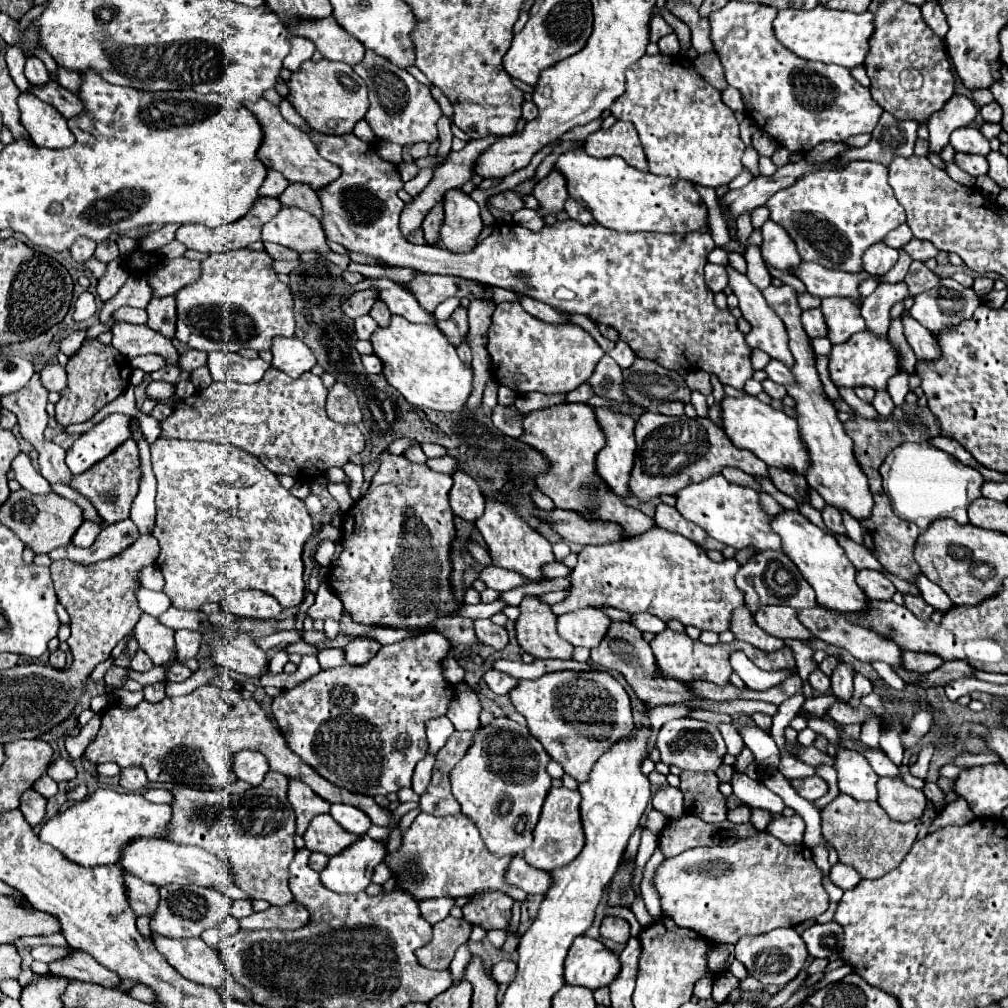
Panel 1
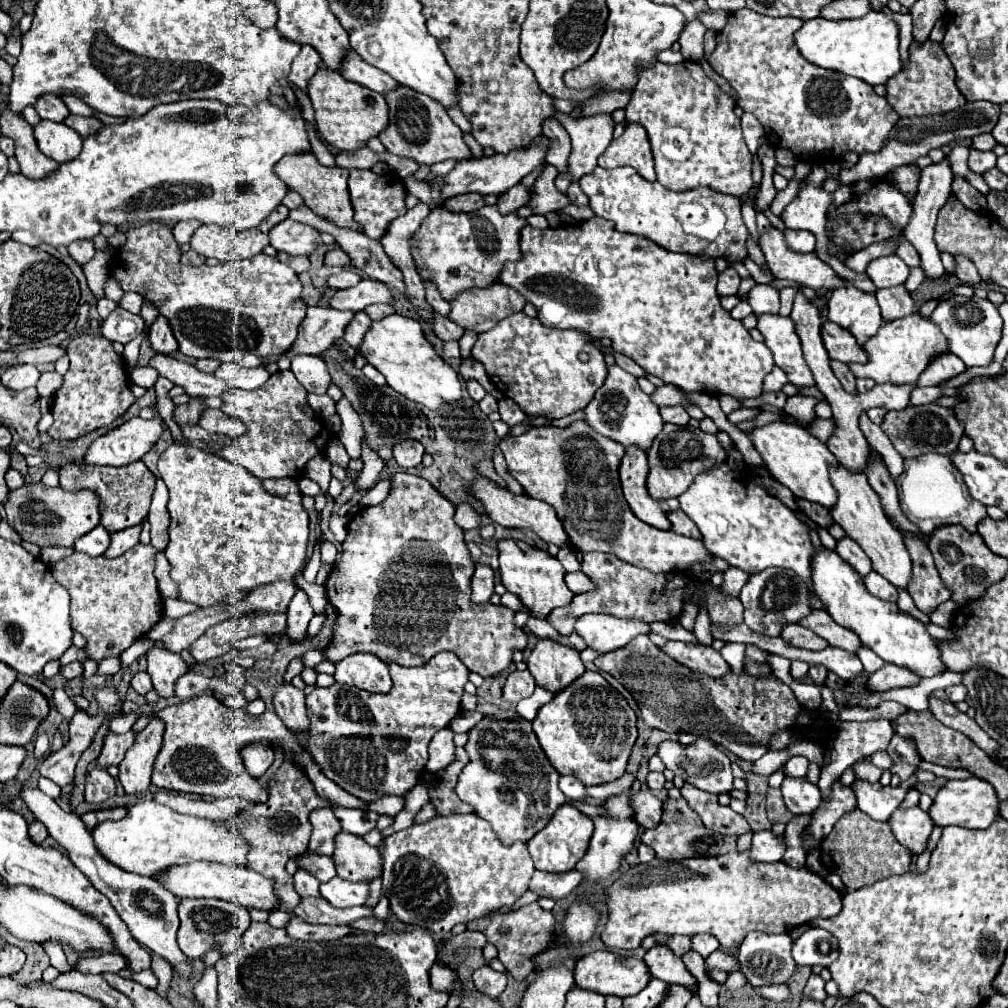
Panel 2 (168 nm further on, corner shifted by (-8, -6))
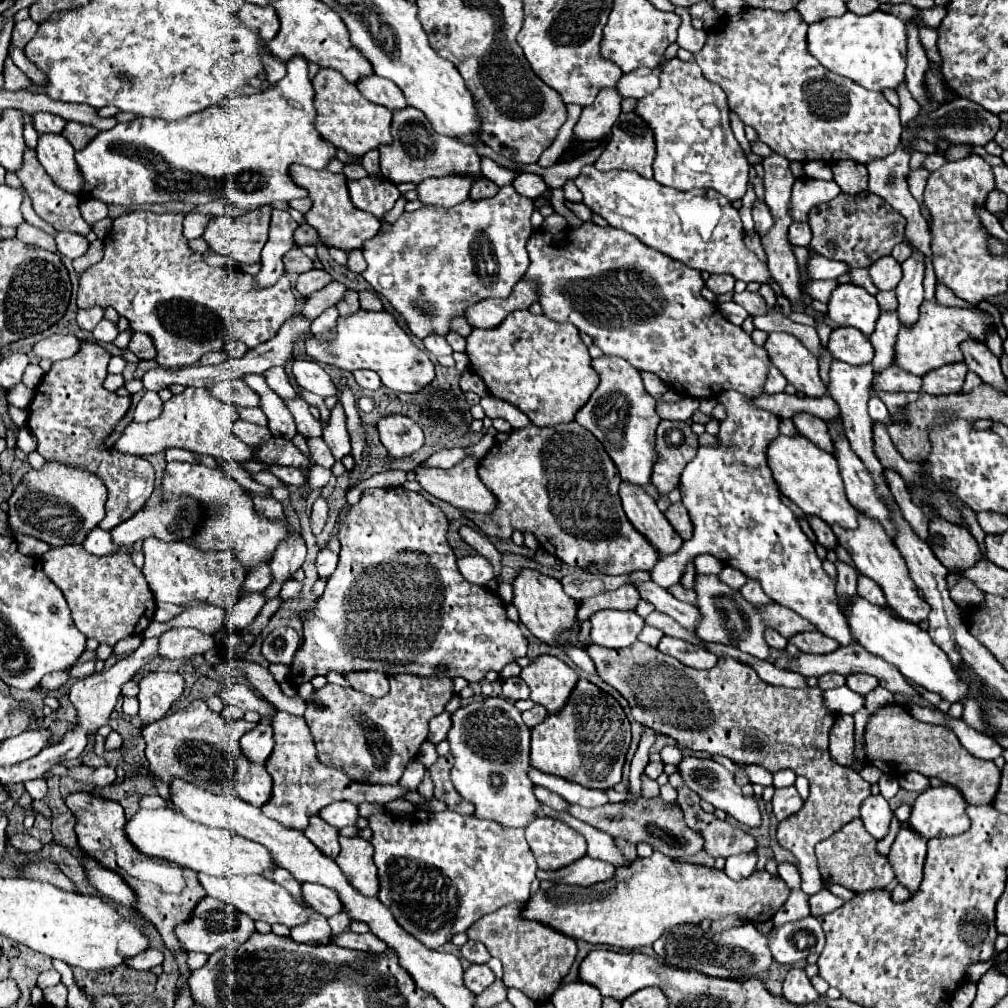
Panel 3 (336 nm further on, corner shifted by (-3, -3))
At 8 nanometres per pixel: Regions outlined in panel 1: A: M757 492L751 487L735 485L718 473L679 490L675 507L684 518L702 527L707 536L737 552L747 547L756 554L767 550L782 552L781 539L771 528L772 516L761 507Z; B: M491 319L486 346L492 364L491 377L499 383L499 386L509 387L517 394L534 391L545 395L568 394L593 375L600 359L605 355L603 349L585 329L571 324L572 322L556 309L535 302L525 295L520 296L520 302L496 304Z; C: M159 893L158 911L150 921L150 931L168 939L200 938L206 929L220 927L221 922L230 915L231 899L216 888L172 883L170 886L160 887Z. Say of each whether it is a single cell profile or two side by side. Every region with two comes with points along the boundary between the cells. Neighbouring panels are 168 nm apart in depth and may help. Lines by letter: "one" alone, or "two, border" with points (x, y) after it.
A: one
B: two, border (520, 302), (520, 305), (525, 310), (545, 322), (570, 324)
C: one

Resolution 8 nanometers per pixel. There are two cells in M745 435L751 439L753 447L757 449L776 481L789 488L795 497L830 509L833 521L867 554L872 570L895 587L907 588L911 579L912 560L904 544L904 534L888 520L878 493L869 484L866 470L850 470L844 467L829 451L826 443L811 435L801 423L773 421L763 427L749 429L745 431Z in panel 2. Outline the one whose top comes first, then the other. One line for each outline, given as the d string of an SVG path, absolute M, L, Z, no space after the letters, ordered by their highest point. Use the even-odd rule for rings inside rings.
M778 420L763 427L753 427L745 431L745 435L751 439L772 477L789 488L795 497L819 503L827 509L835 505L837 493L831 483L829 470L838 459L829 451L826 443L811 435L803 424Z
M836 462L834 466L830 466L829 473L837 493L837 502L830 508L833 521L844 529L844 534L861 546L871 561L872 570L895 587L907 588L911 579L912 560L904 544L904 534L888 520L878 493L869 484L866 470L850 470L842 462Z

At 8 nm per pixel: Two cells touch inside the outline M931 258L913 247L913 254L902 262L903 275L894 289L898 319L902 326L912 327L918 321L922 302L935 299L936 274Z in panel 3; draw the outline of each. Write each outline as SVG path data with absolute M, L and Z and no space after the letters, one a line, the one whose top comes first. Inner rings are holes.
M913 247L913 254L902 262L903 275L894 289L898 307L898 319L902 326L912 327L918 321L919 308L924 302L923 280L925 274L925 253Z
M927 255L924 259L925 265L925 274L923 283L923 290L924 290L924 300L933 301L935 299L935 286L936 286L936 274L934 272L934 266L932 266L931 258Z

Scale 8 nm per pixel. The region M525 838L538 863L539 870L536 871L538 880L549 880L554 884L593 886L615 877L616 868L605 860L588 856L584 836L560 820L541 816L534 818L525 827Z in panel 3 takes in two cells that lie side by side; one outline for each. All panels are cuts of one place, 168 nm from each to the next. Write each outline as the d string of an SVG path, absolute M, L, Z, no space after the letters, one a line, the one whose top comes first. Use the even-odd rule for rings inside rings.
M538 816L525 827L525 838L538 867L554 872L587 855L587 842L569 824Z
M588 855L554 872L540 869L536 871L538 880L579 886L593 886L593 884L606 882L606 880L614 878L615 874L616 868L612 864L605 860L591 858Z

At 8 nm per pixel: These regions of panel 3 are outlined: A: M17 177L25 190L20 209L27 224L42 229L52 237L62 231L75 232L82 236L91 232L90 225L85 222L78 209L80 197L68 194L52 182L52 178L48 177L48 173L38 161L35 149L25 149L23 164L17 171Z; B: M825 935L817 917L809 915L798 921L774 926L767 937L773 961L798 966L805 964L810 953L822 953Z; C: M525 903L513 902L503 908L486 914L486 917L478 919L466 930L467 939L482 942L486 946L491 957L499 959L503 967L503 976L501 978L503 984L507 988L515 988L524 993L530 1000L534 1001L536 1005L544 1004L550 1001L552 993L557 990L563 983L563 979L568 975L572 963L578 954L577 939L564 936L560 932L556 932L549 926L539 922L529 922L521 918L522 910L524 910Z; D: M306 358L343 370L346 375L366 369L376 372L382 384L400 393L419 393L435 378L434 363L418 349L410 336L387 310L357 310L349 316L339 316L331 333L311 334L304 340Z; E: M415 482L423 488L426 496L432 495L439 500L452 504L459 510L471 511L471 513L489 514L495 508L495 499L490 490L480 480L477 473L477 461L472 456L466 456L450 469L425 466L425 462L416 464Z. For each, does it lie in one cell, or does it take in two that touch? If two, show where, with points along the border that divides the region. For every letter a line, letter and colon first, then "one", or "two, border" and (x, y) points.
A: two, border (25, 192), (31, 201), (33, 210), (57, 232)
B: one
C: one
D: one
E: one

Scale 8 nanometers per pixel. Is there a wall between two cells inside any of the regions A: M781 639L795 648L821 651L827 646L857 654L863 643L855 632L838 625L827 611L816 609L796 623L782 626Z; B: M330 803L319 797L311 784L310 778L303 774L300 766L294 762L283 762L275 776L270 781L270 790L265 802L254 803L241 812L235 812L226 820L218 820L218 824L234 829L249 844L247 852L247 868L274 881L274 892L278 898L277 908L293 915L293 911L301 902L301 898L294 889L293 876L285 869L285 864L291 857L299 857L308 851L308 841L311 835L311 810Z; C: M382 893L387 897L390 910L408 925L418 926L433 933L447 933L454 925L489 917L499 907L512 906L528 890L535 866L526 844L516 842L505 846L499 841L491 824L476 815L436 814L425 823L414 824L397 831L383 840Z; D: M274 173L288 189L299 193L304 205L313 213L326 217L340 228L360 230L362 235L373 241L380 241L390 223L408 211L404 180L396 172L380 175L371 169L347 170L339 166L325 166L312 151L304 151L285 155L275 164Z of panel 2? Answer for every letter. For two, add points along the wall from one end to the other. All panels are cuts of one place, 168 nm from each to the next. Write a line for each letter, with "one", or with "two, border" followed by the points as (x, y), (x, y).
A: two, border (798, 623), (818, 634), (829, 645)
B: one
C: one
D: two, border (349, 170), (347, 189), (350, 205), (353, 210), (353, 218), (360, 229)

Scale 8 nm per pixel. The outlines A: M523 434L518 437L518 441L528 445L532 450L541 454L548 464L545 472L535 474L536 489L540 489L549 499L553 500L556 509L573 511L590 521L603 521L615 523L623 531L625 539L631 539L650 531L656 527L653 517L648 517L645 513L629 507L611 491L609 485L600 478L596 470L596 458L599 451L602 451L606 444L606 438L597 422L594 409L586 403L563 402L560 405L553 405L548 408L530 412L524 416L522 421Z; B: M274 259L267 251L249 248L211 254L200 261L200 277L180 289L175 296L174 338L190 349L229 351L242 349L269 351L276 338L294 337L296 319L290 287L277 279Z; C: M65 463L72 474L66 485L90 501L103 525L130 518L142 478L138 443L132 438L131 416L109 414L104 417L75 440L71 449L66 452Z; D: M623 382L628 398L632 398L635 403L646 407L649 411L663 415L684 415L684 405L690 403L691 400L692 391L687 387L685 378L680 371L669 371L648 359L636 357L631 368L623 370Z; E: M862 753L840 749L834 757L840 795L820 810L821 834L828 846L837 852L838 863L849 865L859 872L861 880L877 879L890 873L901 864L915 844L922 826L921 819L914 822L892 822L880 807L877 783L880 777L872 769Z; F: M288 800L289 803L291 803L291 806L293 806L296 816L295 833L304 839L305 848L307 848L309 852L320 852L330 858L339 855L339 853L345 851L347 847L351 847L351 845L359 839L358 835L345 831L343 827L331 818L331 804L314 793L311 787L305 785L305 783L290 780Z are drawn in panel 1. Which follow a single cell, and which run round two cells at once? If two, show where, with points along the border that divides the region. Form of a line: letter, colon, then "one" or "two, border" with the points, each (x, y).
A: one
B: one
C: two, border (131, 438), (129, 437), (105, 458), (98, 460), (83, 472), (72, 474)
D: two, border (684, 404), (674, 400), (662, 402), (655, 409), (656, 411)
E: two, border (840, 794), (850, 795), (860, 801), (876, 802)
F: two, border (329, 814), (318, 814), (308, 824), (302, 837)

